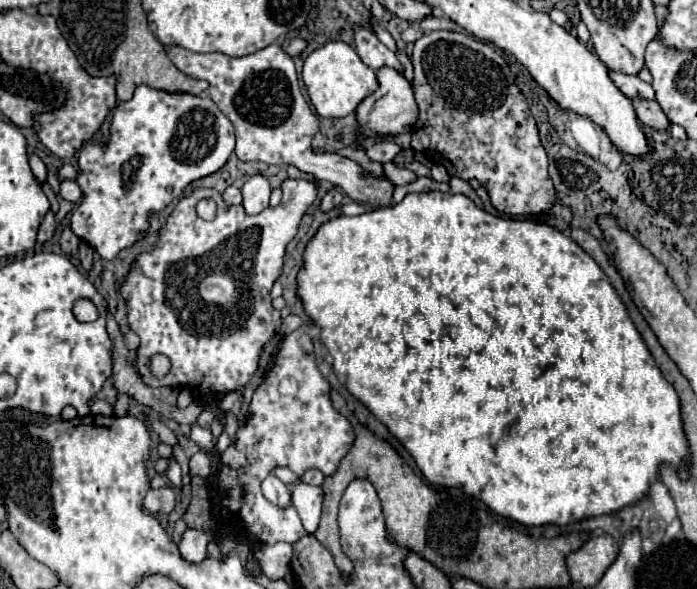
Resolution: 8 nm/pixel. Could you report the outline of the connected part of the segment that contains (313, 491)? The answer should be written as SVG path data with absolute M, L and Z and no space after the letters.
M302 480L294 482L292 504L298 510L302 526L308 534L312 534L318 528L322 500L324 500L324 490L320 486L312 486L312 484L306 484Z

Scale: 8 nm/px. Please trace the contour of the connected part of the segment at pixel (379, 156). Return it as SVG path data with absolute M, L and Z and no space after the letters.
M380 140L380 142L376 142L374 146L370 146L370 148L366 150L366 154L372 161L386 164L386 162L392 162L392 158L394 158L400 150L402 150L402 148L400 148L394 140Z

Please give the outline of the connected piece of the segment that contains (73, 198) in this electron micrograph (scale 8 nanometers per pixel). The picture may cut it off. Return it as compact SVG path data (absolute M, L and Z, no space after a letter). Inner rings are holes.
M62 180L62 184L60 184L60 196L64 200L68 200L68 202L78 202L82 192L80 192L80 188L78 188L78 184L74 180Z

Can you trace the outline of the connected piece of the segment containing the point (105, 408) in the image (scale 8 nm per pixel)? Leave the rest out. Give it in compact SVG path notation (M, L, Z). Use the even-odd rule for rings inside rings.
M95 400L91 407L90 407L91 414L96 415L104 415L104 416L111 416L113 415L113 406L104 400Z

